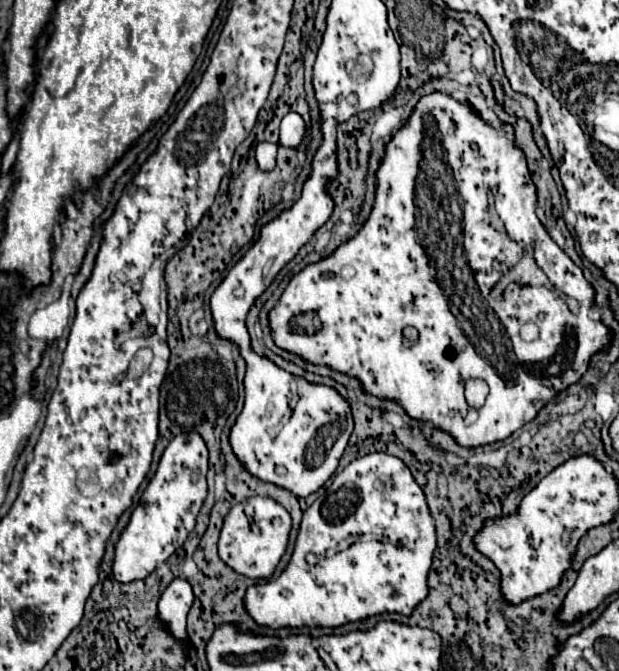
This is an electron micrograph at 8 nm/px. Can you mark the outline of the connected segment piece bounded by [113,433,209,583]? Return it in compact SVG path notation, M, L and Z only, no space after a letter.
M181 433L167 445L155 477L143 491L141 501L115 547L113 573L117 581L125 583L147 577L159 563L167 561L169 555L185 543L207 497L207 469L209 453L199 433Z

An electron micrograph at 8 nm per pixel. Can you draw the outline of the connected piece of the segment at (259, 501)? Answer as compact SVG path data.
M251 497L235 505L219 535L219 557L237 573L251 579L269 579L281 561L291 531L291 515L271 497Z

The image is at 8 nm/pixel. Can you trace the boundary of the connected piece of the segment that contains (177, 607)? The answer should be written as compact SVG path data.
M175 579L165 589L159 601L159 617L165 621L165 627L177 637L185 639L185 621L193 603L191 585L185 579Z

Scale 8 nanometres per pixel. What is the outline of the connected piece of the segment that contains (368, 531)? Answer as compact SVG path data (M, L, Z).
M373 453L349 463L337 473L303 513L297 545L287 569L279 579L247 589L245 607L259 625L279 627L339 627L349 621L359 621L377 613L409 615L417 601L425 599L427 573L433 551L437 547L435 525L429 513L425 493L413 479L409 467L393 455Z

